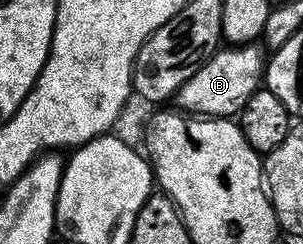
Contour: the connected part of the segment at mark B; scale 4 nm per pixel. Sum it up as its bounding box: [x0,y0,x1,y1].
[174,43,266,119]

